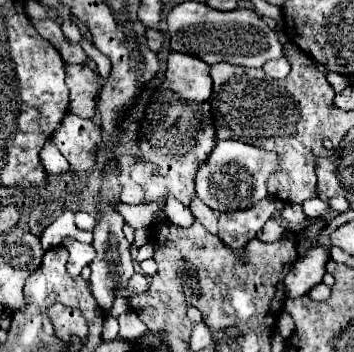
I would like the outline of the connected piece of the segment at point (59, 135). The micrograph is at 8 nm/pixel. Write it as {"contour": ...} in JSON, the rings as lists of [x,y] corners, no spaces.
{"contour":[[[66,113],[50,139],[68,159],[72,171],[84,175],[95,166],[95,152],[102,142],[101,126],[92,119],[80,119],[72,113]]]}

